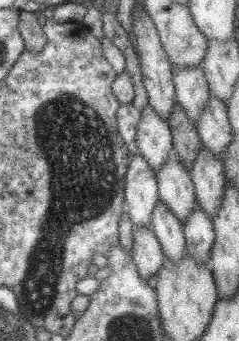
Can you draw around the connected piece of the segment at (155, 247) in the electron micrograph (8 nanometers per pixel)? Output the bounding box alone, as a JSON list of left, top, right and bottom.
[132,226,165,282]

